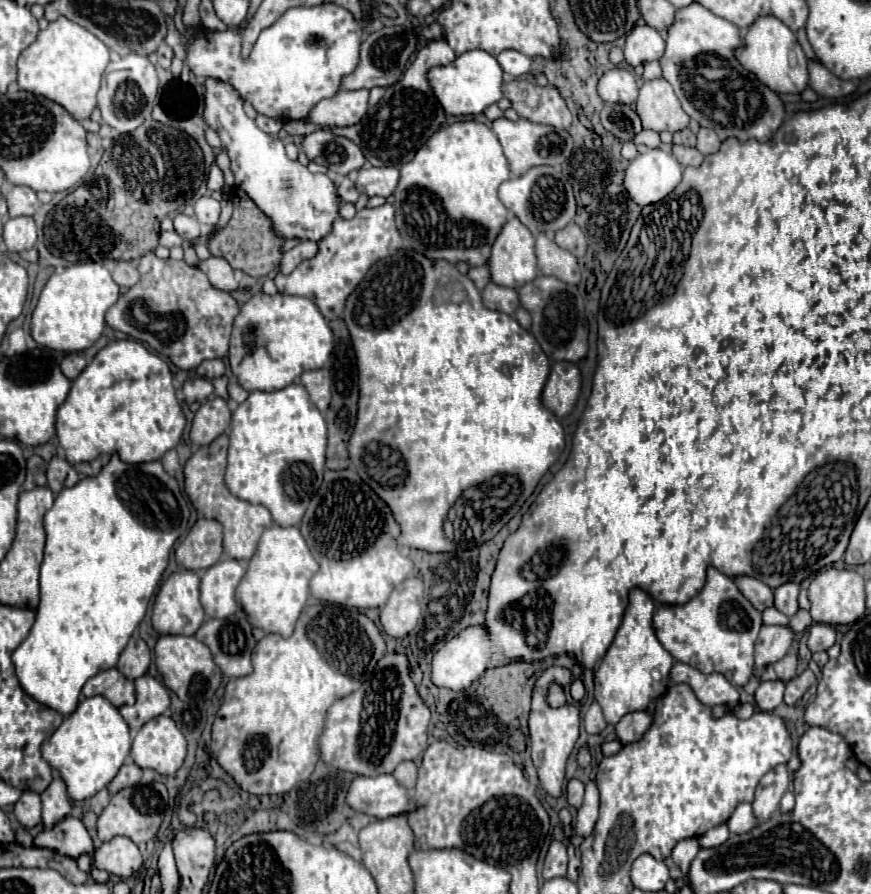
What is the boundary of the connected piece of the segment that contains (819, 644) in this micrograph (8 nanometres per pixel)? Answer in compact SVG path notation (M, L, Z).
M812 624L810 626L810 636L808 636L808 648L810 652L820 652L828 650L836 642L836 632L828 624Z

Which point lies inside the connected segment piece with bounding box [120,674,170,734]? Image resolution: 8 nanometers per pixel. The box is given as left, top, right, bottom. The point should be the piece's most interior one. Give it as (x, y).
(152, 699)

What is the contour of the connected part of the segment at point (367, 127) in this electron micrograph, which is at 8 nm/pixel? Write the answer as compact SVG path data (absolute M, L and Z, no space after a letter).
M444 40L428 42L424 48L418 50L416 60L404 72L400 82L388 86L384 100L372 106L358 124L348 128L326 128L326 130L358 144L358 148L364 152L366 160L372 166L402 166L410 162L414 154L426 144L426 140L446 124L446 112L436 100L426 74L436 66L450 64L454 58L456 54Z

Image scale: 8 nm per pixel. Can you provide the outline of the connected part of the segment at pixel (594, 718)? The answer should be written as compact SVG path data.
M592 702L592 706L588 708L586 716L584 716L584 726L588 734L600 734L606 728L606 720L604 714L600 710L600 706L596 702Z

